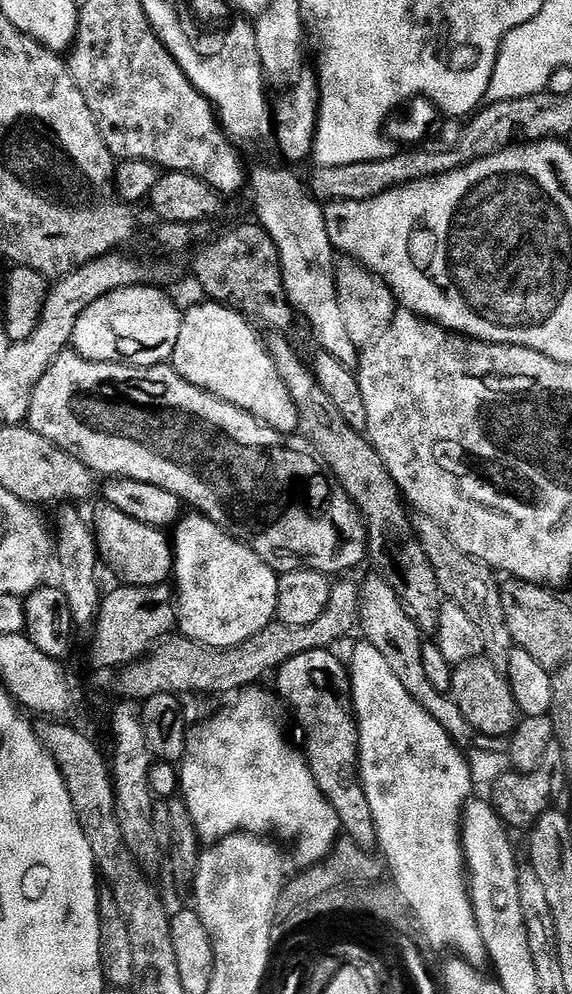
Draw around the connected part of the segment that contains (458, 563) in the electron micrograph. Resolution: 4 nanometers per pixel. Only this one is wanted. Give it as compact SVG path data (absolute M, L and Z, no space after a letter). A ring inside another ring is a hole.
M420 518L415 521L414 527L416 538L422 542L422 550L426 550L426 558L430 558L430 566L434 566L434 574L438 578L441 593L451 603L466 610L470 622L474 622L474 626L478 626L482 634L485 658L491 662L496 672L507 673L514 645L510 638L510 626L506 626L506 614L502 610L501 581L497 573L480 560L458 550L458 546L454 546L454 542L448 537L446 530L438 526L438 522Z

